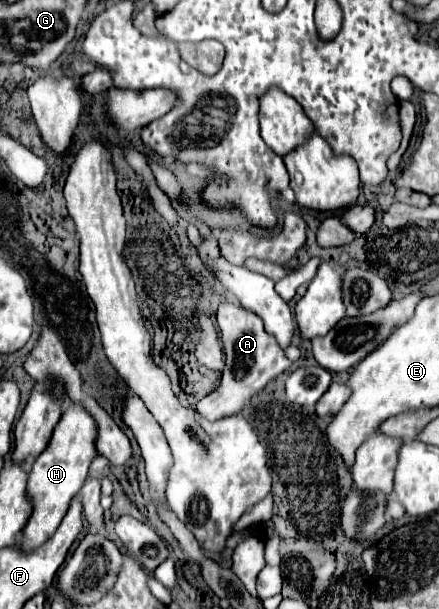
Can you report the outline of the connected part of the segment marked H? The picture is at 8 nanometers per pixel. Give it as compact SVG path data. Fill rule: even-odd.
M73 403L73 405L69 405L69 409L65 409L63 417L59 419L59 423L53 431L53 437L51 437L47 449L37 457L37 461L33 463L33 469L29 473L27 495L31 499L33 511L29 515L27 525L23 527L23 535L17 543L21 547L21 551L31 553L43 541L47 541L59 527L61 519L65 517L65 513L69 509L71 499L83 487L89 465L97 453L95 451L95 433L97 433L95 421L83 407Z

